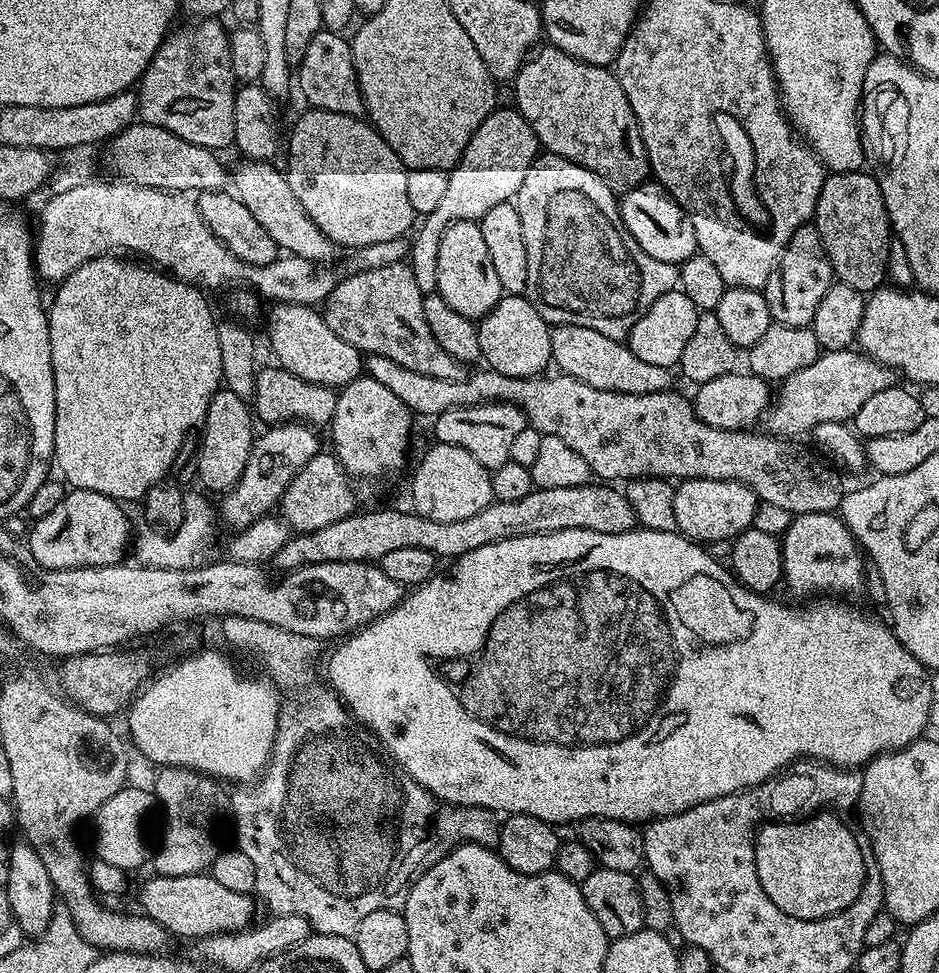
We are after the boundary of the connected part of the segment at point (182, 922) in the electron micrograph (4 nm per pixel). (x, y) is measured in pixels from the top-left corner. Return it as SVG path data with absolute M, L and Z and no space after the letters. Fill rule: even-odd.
M210 874L198 876L158 876L150 878L140 888L139 911L158 922L176 936L215 936L217 932L239 932L249 927L252 920L252 900L249 894L238 894L214 882Z

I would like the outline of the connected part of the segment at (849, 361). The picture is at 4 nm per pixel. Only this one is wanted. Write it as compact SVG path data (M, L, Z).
M859 351L824 352L814 363L806 366L806 370L798 370L798 374L786 378L779 385L780 397L777 400L775 397L774 403L767 413L767 416L769 415L767 431L771 435L781 438L800 438L803 432L811 433L822 422L851 421L858 414L858 406L863 406L872 395L878 394L878 390L893 387L892 376L894 377L893 369Z

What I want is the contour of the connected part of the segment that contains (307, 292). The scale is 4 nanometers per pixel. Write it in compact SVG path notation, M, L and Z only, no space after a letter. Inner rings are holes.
M127 182L96 183L74 186L74 190L66 190L66 194L55 194L51 197L52 201L41 210L40 229L35 229L34 232L34 263L41 281L65 280L70 274L74 274L74 270L78 270L78 266L90 262L95 256L106 256L120 250L116 248L125 248L128 252L141 252L142 255L149 256L153 265L167 270L177 280L201 290L224 288L227 284L247 286L259 293L265 301L316 306L327 301L329 294L336 289L338 276L331 272L331 267L316 264L310 258L280 254L274 262L266 266L253 266L242 262L212 233L210 226L206 226L191 195L183 192L163 192L157 188Z

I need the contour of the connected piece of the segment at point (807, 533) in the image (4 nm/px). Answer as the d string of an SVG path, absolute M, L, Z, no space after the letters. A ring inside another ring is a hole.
M802 512L791 517L792 525L785 530L784 536L782 535L782 547L784 550L784 574L782 577L783 583L786 585L788 583L788 588L796 596L808 596L804 598L812 598L815 592L824 592L820 594L831 594L836 598L852 598L856 591L864 584L864 564L866 568L866 560L862 555L862 549L859 544L856 543L856 539L853 538L851 530L844 524L843 520L840 519L839 515L833 514L831 512L820 512L820 513L810 513Z

